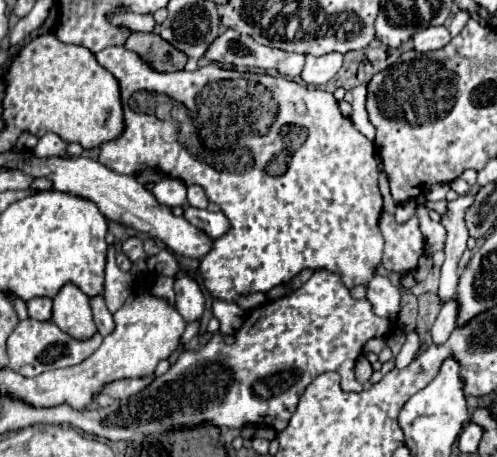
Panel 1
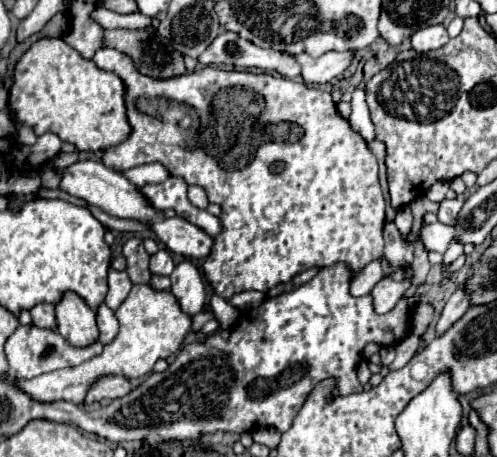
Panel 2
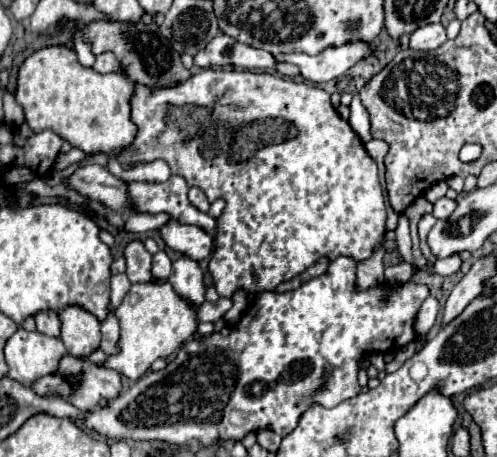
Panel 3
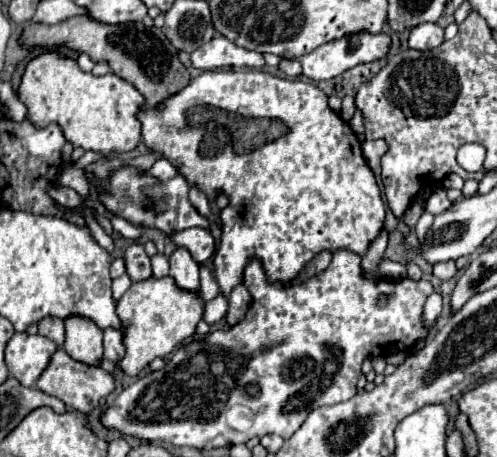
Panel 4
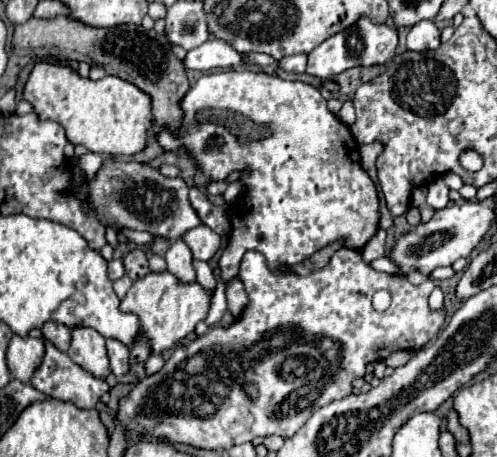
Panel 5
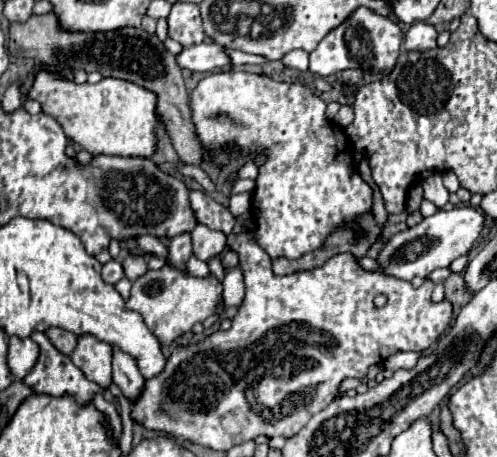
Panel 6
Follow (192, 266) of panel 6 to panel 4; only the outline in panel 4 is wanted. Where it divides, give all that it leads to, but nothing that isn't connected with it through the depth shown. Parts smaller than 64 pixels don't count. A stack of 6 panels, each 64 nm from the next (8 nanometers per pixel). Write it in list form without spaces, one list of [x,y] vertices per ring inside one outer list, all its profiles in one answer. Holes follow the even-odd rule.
[[[202,266],[200,268],[200,294],[202,294],[202,298],[204,300],[212,300],[212,298],[218,296],[218,292],[220,290],[218,290],[218,284],[216,284],[212,272]]]

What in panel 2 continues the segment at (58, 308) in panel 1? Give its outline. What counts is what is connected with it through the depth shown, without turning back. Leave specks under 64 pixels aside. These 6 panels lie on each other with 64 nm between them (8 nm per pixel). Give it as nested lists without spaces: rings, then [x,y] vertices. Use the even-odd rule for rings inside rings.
[[[68,290],[56,304],[56,324],[58,332],[72,344],[72,346],[88,346],[98,338],[96,314],[76,292]]]

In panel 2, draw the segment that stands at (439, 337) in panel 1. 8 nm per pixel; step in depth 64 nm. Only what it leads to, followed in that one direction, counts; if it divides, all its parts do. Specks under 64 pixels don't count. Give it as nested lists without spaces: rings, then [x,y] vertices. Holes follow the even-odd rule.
[[[460,286],[446,302],[440,320],[436,322],[436,336],[442,336],[456,320],[460,320],[460,316],[464,316],[464,312],[468,310],[468,294],[464,292],[464,288]]]

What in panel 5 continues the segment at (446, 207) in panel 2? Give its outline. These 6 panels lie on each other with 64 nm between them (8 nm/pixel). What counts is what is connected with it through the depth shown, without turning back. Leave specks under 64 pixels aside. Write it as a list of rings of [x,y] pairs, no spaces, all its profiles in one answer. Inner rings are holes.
[[[434,180],[434,184],[428,186],[428,206],[432,210],[442,210],[448,202],[448,186],[442,180]]]

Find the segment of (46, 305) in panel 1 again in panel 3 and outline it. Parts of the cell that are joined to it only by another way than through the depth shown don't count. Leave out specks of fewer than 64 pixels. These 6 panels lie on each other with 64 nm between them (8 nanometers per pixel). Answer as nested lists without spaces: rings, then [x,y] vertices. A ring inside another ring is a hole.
[[[48,310],[48,312],[36,312],[36,330],[46,334],[46,336],[58,336],[60,334],[60,320],[58,314]]]

